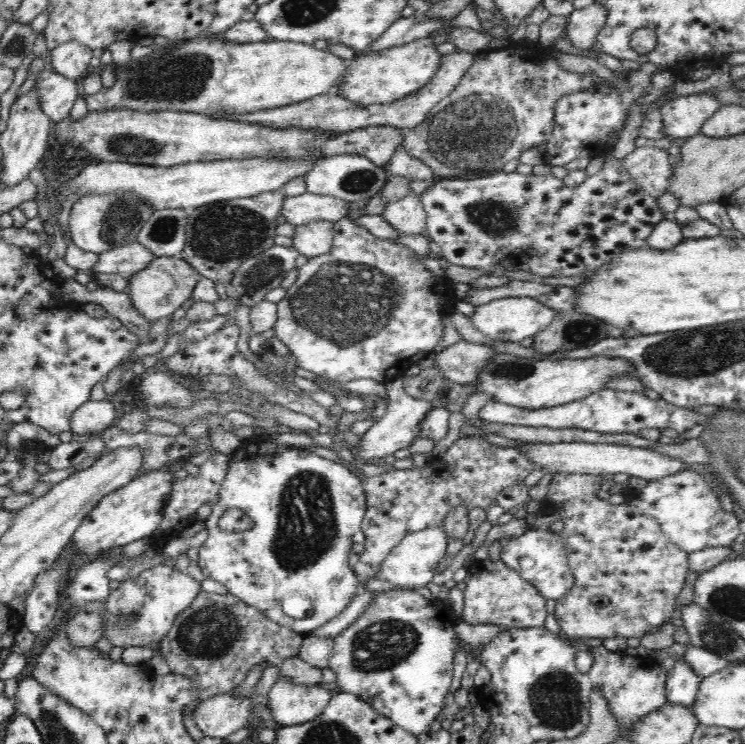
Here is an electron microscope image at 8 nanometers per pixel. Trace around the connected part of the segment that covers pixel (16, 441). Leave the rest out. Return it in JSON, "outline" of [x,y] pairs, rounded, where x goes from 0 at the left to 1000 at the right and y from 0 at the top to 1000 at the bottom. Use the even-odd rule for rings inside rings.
{"outline":[[[32,566],[17,569],[7,581],[9,609],[5,620],[28,621],[46,628],[51,621],[64,622],[70,605],[82,595],[78,583]]]}

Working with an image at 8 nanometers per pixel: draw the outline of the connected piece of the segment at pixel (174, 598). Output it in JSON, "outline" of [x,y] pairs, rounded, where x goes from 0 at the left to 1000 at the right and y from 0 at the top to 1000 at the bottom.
{"outline":[[[217,758],[199,763],[183,776],[172,776],[142,804],[138,856],[152,868],[165,868],[166,872],[215,864],[227,852],[236,828],[263,806],[270,794],[268,784],[251,769]]]}

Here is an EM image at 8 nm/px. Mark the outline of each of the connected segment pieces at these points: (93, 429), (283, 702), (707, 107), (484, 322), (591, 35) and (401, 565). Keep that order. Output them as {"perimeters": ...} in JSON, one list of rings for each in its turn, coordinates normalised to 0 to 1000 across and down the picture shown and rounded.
{"perimeters":[[[[152,536],[118,539],[106,546],[94,560],[94,579],[102,583],[134,583],[154,570],[156,556]]],[[[374,911],[361,929],[361,953],[368,970],[387,977],[420,970],[440,949],[450,927],[435,919],[397,919]]],[[[942,122],[936,126],[925,126],[902,132],[895,136],[894,141],[887,147],[893,180],[903,187],[923,187],[941,179],[941,171],[958,156],[960,151],[970,142],[961,130],[961,125],[953,122]]],[[[709,398],[677,399],[642,410],[636,423],[631,426],[639,444],[644,444],[658,457],[674,457],[677,460],[701,460],[703,454],[711,454],[728,446],[738,438],[745,429],[744,415],[722,406],[718,401]]],[[[795,4],[791,8],[781,12],[770,12],[770,16],[765,17],[761,23],[761,36],[756,44],[757,51],[765,55],[765,59],[773,65],[773,67],[796,67],[797,59],[800,56],[800,48],[808,36],[813,32],[815,13],[807,5]]],[[[593,707],[546,718],[513,754],[505,777],[519,780],[526,786],[542,790],[572,789],[585,772],[585,762],[591,750],[596,749],[601,730],[603,726],[599,723],[599,715]]]]}

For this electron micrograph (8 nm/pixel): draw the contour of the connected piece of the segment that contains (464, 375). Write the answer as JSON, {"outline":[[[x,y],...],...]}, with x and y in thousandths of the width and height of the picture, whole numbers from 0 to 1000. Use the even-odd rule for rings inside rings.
{"outline":[[[619,458],[597,468],[584,478],[584,492],[592,504],[612,516],[628,517],[642,499],[666,476],[655,462]]]}

